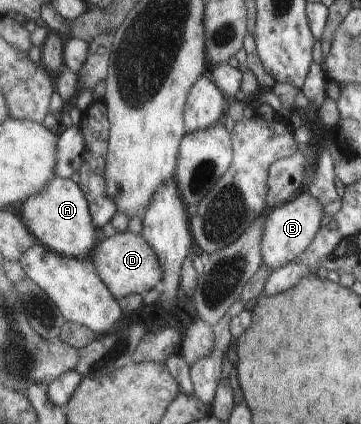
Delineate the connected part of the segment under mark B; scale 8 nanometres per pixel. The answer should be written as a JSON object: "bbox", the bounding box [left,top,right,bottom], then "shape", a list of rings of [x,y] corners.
{"bbox":[264,190,326,270],"shape":[[[309,190],[299,193],[299,195],[286,205],[281,205],[270,211],[270,222],[268,222],[268,230],[266,230],[266,242],[264,242],[264,258],[268,266],[272,266],[274,270],[294,262],[298,257],[303,255],[314,244],[318,238],[326,214],[324,202],[320,198],[316,198]]]}

